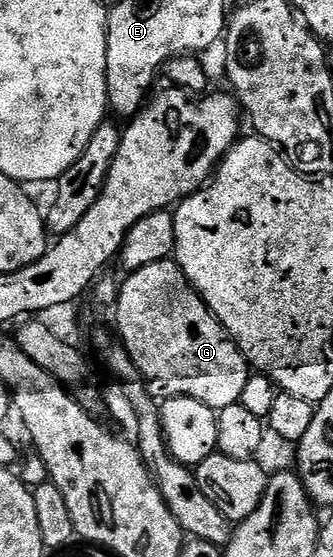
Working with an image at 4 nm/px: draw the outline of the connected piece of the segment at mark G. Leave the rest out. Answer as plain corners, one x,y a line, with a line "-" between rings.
163,259
154,265
146,265
146,269
131,272
127,278
124,284
119,284
114,304
115,330
118,332
119,342
130,353
137,371
146,383
148,379
147,394
152,397
160,395
161,400
190,397
214,409
239,403
242,389
246,389
250,374
249,365
244,360
244,354
236,348
236,343
224,330
224,326
212,316
204,300
188,284
188,279
179,265
172,259

